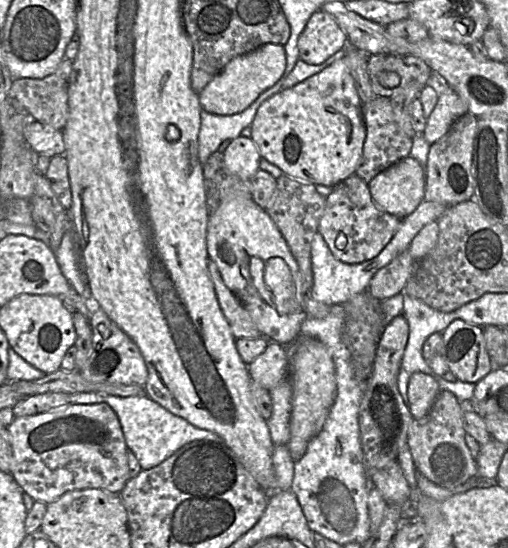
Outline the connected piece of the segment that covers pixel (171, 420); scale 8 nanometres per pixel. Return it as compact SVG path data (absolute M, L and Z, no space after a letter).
M80 392L69 394L72 404L106 403L116 413L122 427L127 448L136 456L142 470L149 470L181 447L195 440L224 442L216 433L195 427L187 420L174 415L146 394L141 396L119 397L102 395L96 392Z

